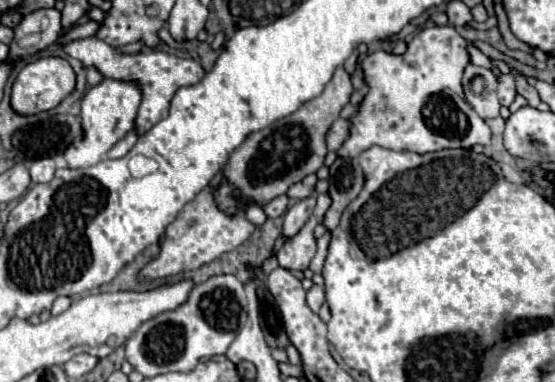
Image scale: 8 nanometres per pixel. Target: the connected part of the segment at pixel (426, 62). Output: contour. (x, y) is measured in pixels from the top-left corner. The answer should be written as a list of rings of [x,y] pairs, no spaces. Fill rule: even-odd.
[[[431,26],[415,32],[405,54],[393,54],[387,50],[377,50],[361,60],[365,84],[369,92],[357,108],[357,114],[349,118],[349,138],[337,150],[339,158],[355,158],[371,146],[383,146],[389,150],[409,150],[417,154],[437,152],[445,148],[471,148],[475,144],[489,146],[491,130],[487,122],[469,106],[463,96],[461,78],[469,64],[467,42],[453,26]]]

